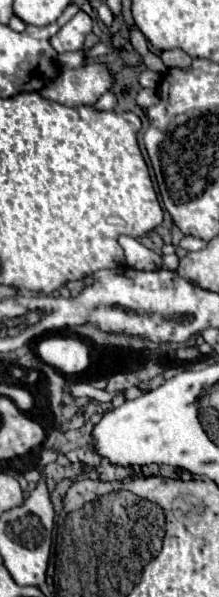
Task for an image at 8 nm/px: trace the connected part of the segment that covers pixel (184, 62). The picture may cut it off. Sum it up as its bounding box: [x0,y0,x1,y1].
[160,50,192,70]

